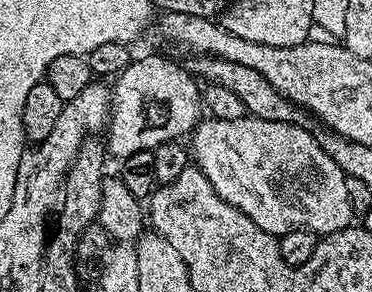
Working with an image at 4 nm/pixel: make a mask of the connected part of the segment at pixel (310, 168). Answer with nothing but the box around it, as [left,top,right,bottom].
[190,115,354,238]

